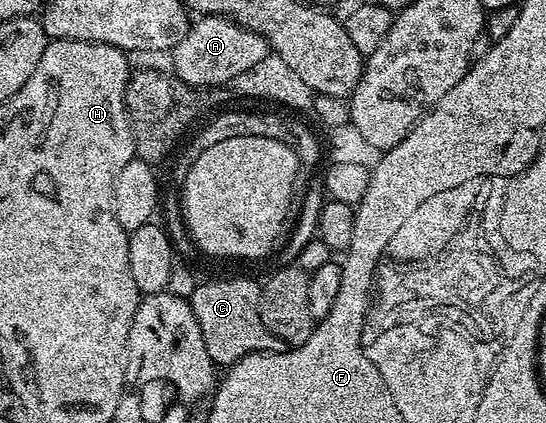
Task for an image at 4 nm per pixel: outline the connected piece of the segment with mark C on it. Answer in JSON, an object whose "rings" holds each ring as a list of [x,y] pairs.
{"rings":[[[227,276],[224,280],[207,280],[196,283],[193,294],[189,297],[191,309],[197,318],[197,326],[201,326],[201,338],[205,338],[205,350],[209,350],[209,358],[216,366],[230,366],[236,364],[254,352],[281,352],[285,345],[281,338],[277,338],[261,322],[259,313],[259,290],[261,284],[257,279],[250,280],[247,276]]]}

